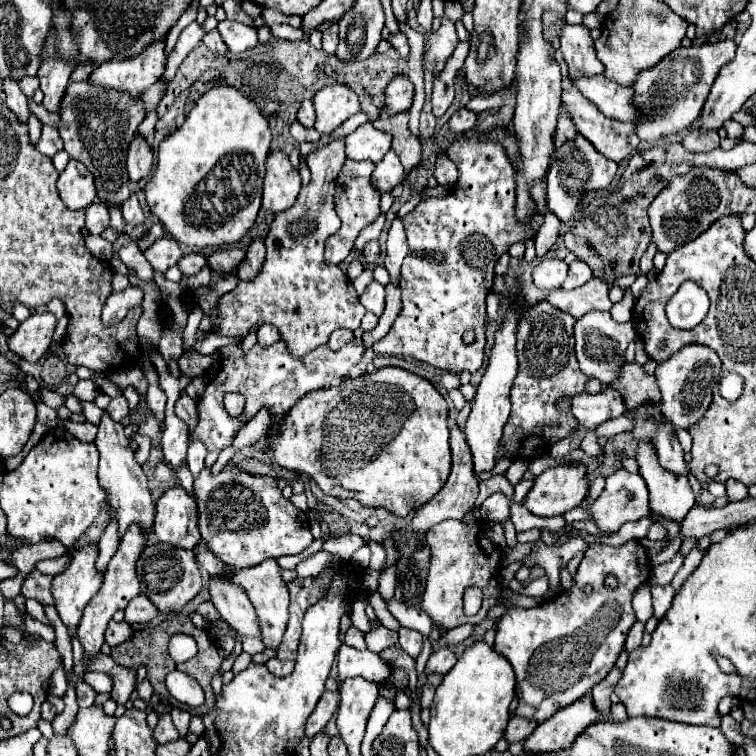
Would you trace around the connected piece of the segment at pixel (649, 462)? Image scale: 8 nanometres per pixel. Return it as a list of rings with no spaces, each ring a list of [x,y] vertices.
[[[650,442],[638,444],[636,462],[640,466],[640,476],[650,490],[650,510],[664,518],[676,522],[684,520],[688,510],[694,506],[696,498],[686,476],[676,476],[658,464],[658,458]]]

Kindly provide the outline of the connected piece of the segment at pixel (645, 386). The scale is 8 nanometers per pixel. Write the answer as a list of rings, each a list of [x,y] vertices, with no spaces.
[[[626,362],[620,368],[620,376],[608,386],[620,392],[628,410],[638,408],[648,400],[654,400],[656,404],[660,402],[660,390],[656,386],[656,378],[644,374],[642,366],[636,362]]]

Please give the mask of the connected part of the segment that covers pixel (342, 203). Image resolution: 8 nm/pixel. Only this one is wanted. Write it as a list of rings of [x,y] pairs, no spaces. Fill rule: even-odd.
[[[346,160],[342,170],[340,170],[340,176],[336,180],[336,198],[334,198],[334,202],[336,202],[336,212],[342,220],[342,226],[326,242],[326,256],[324,256],[326,264],[340,264],[350,254],[350,250],[354,248],[358,232],[362,228],[366,228],[368,224],[372,224],[380,216],[380,192],[374,190],[374,186],[370,184],[372,166],[374,164],[368,162],[368,160],[362,160],[362,162]]]

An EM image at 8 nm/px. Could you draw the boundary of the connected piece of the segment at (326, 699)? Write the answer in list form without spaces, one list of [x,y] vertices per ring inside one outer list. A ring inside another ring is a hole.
[[[324,690],[318,706],[314,708],[314,712],[310,714],[308,722],[306,722],[306,736],[312,738],[314,734],[322,732],[324,726],[328,724],[328,720],[332,718],[332,714],[336,712],[338,708],[338,702],[340,702],[340,696],[338,692],[330,692],[330,690]]]

